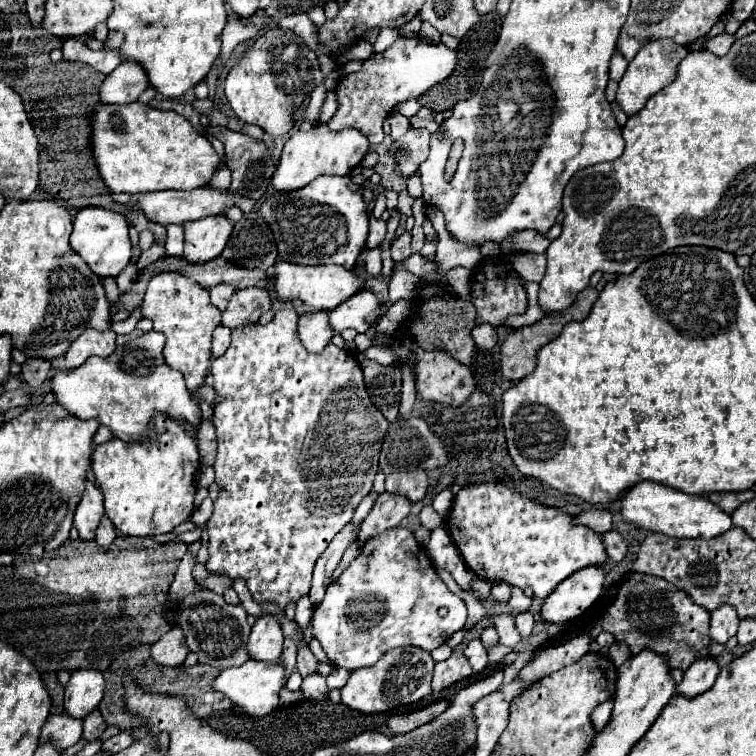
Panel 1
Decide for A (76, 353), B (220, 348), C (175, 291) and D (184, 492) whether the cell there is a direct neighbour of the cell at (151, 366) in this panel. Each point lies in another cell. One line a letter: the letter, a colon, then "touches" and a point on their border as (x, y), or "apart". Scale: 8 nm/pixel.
A: touches (92, 356)
B: apart
C: touches (170, 366)
D: touches (148, 427)

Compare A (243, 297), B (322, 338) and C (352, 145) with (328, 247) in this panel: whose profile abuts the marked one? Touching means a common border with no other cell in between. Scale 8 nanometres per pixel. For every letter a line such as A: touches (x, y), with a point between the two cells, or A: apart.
A: apart
B: apart
C: touches (309, 182)

